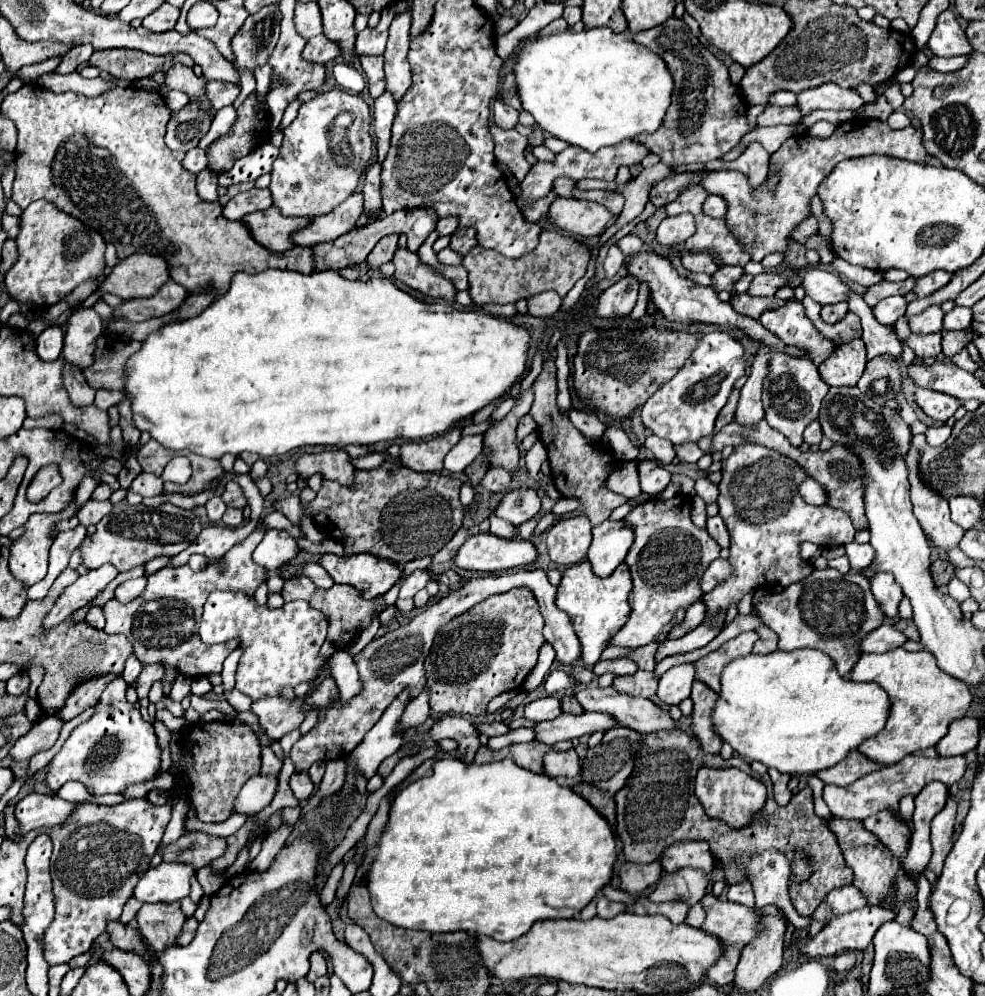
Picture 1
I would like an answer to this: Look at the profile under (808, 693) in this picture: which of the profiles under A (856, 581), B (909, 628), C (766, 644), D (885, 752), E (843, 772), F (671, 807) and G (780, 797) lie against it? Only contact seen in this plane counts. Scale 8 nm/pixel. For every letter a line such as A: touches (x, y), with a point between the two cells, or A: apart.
A: touches (819, 650)
B: apart
C: touches (764, 653)
D: touches (889, 706)
E: touches (836, 762)
F: touches (742, 758)
G: touches (779, 771)

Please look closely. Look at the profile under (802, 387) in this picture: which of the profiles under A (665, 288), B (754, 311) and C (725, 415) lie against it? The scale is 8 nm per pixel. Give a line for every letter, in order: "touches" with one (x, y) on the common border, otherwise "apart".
A: touches (788, 354)
B: apart
C: apart

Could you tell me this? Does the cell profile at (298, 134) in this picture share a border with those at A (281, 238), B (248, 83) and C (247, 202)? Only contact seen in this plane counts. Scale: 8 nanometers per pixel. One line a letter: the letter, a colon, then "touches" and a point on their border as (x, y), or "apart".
A: touches (289, 215)
B: apart
C: touches (270, 196)

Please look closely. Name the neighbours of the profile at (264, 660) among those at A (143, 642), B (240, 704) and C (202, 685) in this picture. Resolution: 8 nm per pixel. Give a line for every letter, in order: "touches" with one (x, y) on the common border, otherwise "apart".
A: touches (202, 612)
B: touches (244, 694)
C: apart

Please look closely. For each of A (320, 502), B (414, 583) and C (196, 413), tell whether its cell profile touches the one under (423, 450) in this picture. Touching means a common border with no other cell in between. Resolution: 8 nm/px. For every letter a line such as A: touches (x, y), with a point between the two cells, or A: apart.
A: touches (415, 470)
B: apart
C: touches (430, 437)

